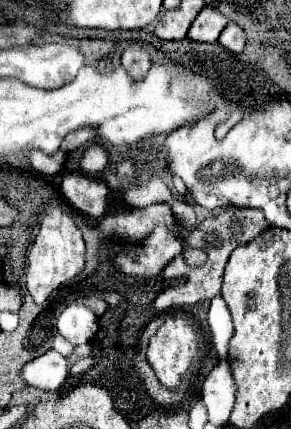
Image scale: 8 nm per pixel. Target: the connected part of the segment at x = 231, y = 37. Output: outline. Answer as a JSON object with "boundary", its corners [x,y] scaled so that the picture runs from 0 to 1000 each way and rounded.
{"boundary":[[[787,54],[787,58],[766,68],[766,77],[759,77],[759,86],[753,86],[753,100],[759,100],[787,124],[821,128],[821,124],[835,119],[835,110],[842,110],[842,72],[835,72],[821,58]]]}

